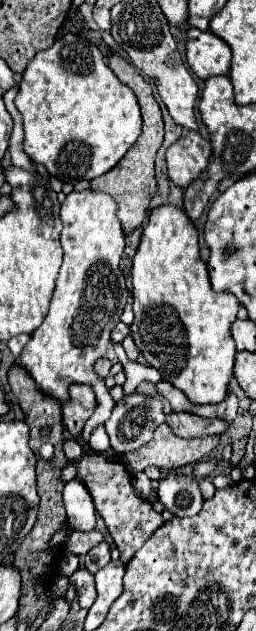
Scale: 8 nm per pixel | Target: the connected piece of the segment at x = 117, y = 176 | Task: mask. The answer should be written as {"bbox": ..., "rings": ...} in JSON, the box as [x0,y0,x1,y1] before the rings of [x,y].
{"bbox":[89,55,163,233],"rings":[[[111,55],[107,63],[115,71],[119,81],[125,83],[137,95],[139,107],[141,107],[141,113],[143,113],[143,133],[137,139],[137,143],[127,151],[127,155],[121,159],[121,163],[117,163],[117,167],[113,167],[113,171],[109,171],[109,175],[101,175],[101,179],[93,179],[93,183],[89,183],[89,189],[109,193],[115,199],[115,203],[119,205],[117,217],[121,221],[121,227],[123,227],[125,233],[131,233],[137,227],[141,227],[143,221],[147,219],[149,201],[151,201],[151,197],[155,193],[155,187],[157,187],[153,161],[155,161],[157,149],[163,143],[163,117],[161,117],[161,109],[159,109],[159,105],[157,105],[157,101],[153,97],[151,85],[139,75],[139,71],[131,63],[127,63],[119,55]]]}

